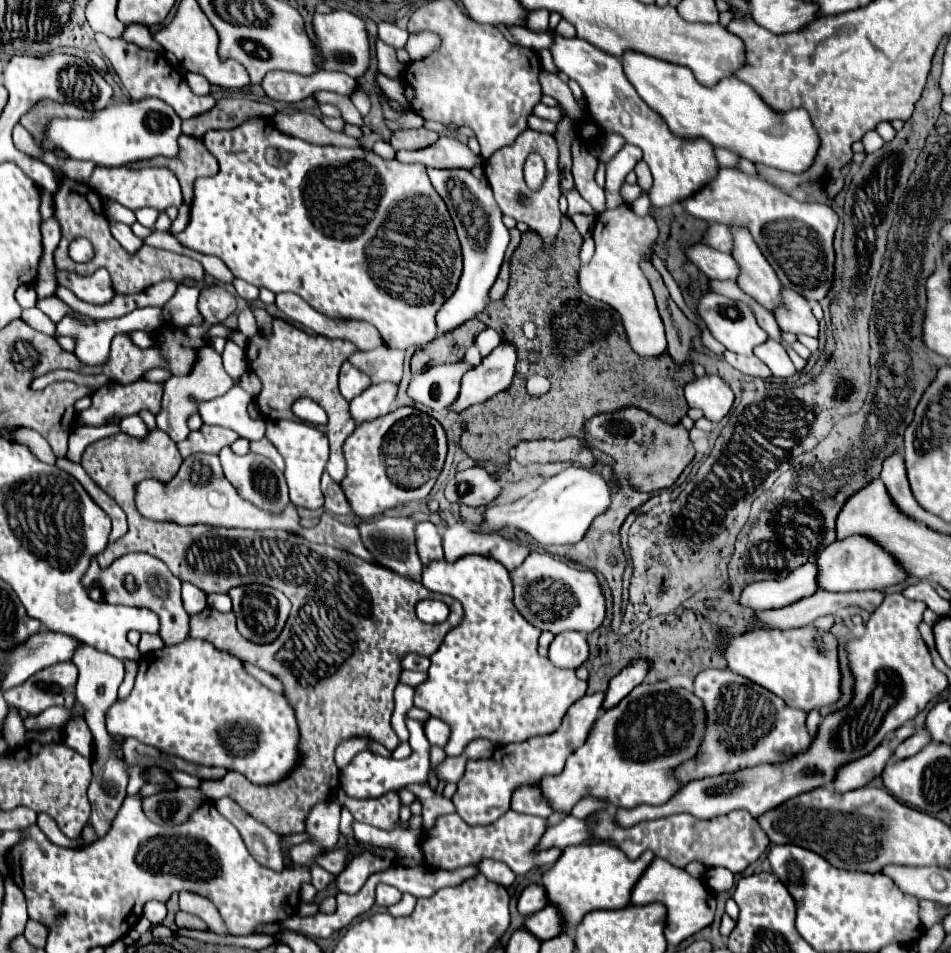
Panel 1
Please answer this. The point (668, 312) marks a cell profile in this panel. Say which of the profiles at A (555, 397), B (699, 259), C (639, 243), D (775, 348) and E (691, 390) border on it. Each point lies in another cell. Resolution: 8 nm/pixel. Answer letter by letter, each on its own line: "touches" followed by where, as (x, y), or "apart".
A: touches (675, 362)
B: apart
C: touches (655, 301)
D: apart
E: apart

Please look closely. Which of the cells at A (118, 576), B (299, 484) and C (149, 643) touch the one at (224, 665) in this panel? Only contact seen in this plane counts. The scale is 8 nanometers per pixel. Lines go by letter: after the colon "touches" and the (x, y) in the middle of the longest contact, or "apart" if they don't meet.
A: touches (176, 644)
B: apart
C: touches (151, 651)

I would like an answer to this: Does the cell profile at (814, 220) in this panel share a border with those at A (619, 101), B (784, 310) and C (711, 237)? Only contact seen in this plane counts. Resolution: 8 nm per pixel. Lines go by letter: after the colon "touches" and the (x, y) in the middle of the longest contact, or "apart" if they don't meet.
A: touches (700, 187)
B: touches (797, 292)
C: touches (719, 222)

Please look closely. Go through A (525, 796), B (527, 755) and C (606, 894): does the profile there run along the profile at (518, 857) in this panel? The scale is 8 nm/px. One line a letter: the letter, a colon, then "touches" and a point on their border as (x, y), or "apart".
A: touches (528, 815)
B: touches (480, 825)
C: touches (557, 860)

